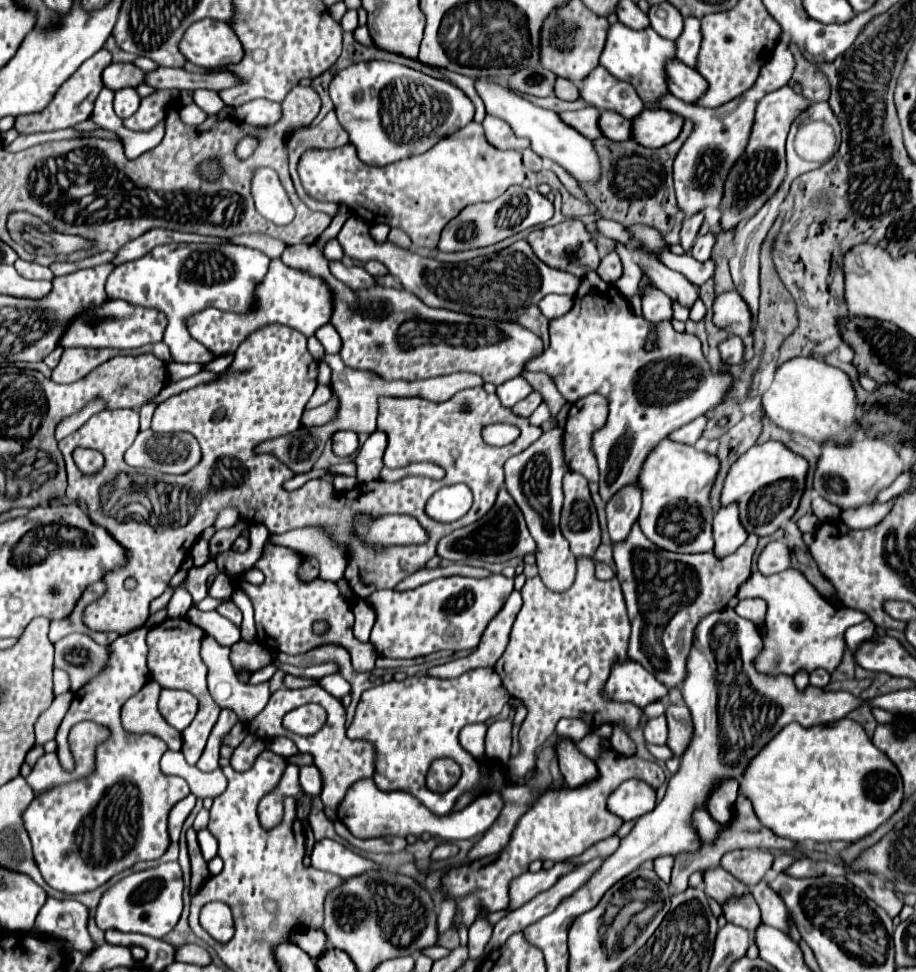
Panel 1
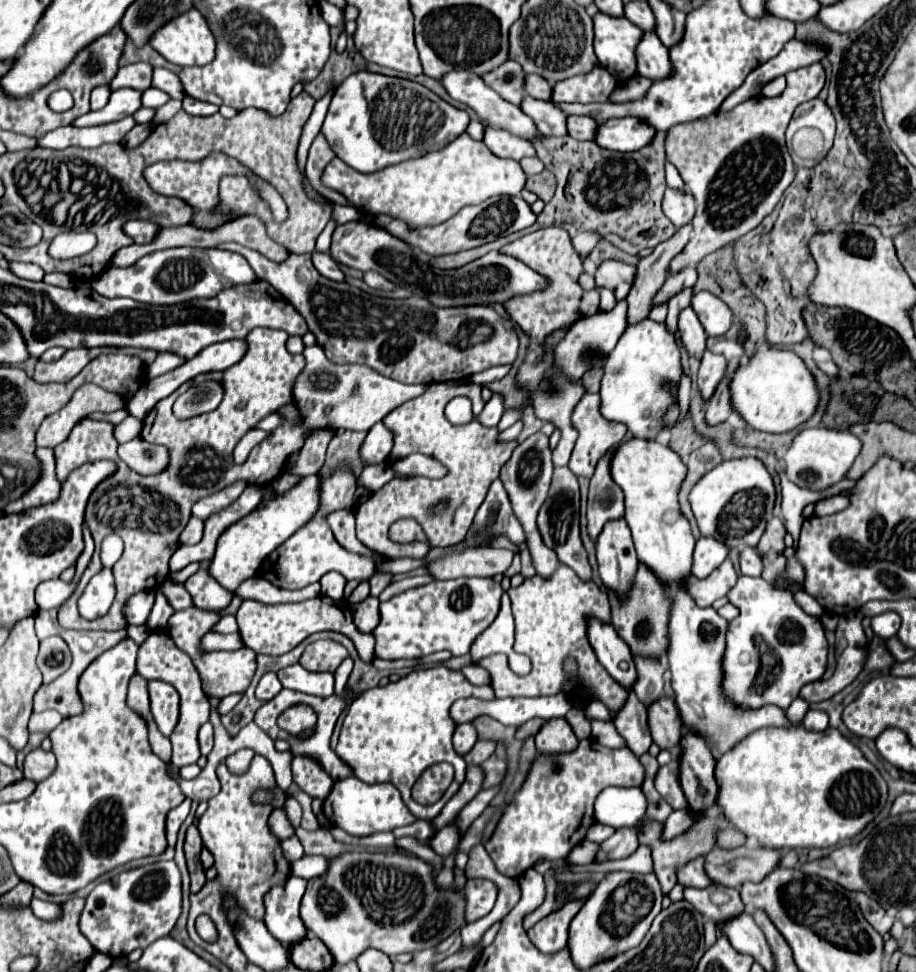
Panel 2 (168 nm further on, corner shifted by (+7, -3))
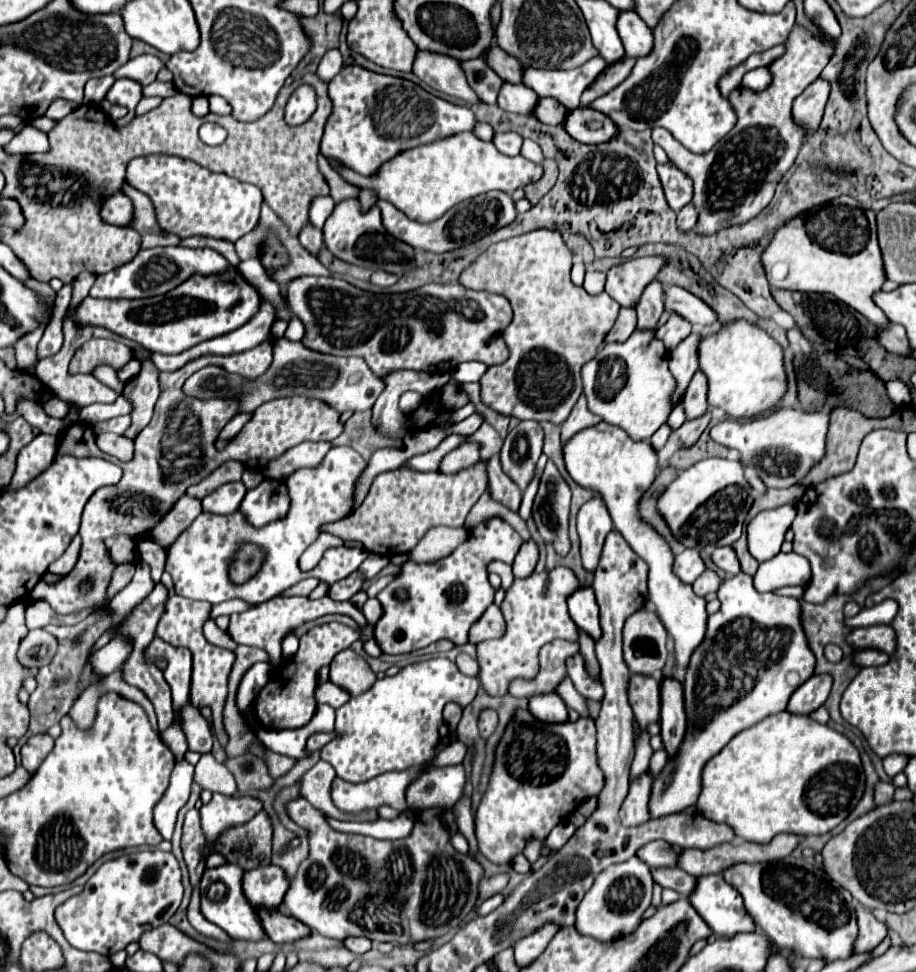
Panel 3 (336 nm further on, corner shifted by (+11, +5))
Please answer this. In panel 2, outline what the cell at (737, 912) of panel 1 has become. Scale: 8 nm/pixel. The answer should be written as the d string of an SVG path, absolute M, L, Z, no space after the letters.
M712 885L706 889L684 889L684 899L690 901L706 919L712 919L716 925L738 917L746 911L742 905L738 889L730 889L724 885Z

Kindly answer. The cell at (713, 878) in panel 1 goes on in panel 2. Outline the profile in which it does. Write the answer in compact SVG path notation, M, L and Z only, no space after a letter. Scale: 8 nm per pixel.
M698 857L688 865L684 865L682 869L678 869L678 883L682 883L684 887L700 887L700 889L704 889L706 885L714 885L714 881L706 877L706 869L702 869L702 861L704 857Z

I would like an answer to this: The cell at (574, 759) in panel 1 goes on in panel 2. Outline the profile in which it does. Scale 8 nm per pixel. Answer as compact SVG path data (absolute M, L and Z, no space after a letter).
M566 719L546 721L542 733L536 735L538 753L570 753L578 747L578 739Z

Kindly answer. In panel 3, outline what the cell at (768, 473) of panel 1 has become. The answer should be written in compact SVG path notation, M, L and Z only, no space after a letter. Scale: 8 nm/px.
M704 459L682 471L658 497L656 509L666 519L672 535L684 547L704 549L706 545L732 545L742 535L742 527L752 499L740 499L740 491L748 491L744 469L738 461Z

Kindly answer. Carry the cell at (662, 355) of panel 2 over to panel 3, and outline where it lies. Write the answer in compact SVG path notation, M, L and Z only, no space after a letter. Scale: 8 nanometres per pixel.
M634 331L624 343L608 343L582 367L588 409L602 421L624 429L634 441L648 441L672 411L670 395L676 381L668 369L668 351L654 333L656 331Z

